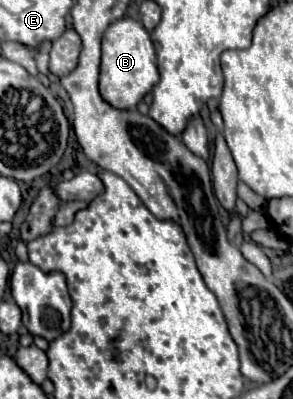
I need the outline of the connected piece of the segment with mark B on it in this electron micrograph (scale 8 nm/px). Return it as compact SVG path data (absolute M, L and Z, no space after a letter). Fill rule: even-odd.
M122 17L110 23L102 39L102 65L100 65L100 95L106 103L118 109L134 109L138 101L152 91L158 83L156 51L150 33L132 17Z

